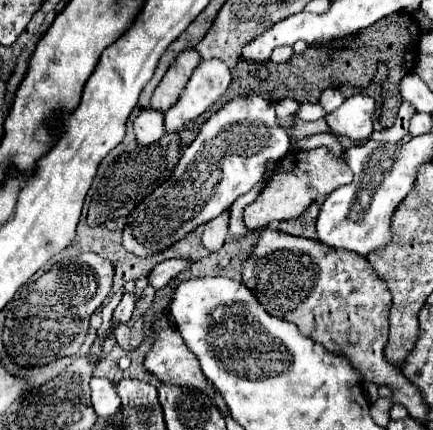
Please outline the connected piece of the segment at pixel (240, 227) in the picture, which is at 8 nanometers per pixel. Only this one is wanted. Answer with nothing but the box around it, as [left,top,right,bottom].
[230,181,265,235]

